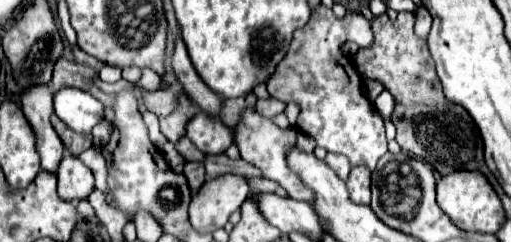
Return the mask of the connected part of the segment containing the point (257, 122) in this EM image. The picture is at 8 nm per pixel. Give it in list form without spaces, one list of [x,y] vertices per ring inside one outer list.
[[[245,108],[243,110],[243,116],[239,118],[237,122],[237,130],[235,130],[235,144],[241,152],[241,158],[257,168],[263,170],[263,176],[265,178],[271,178],[271,180],[277,180],[293,200],[313,200],[313,192],[309,192],[309,188],[305,188],[301,184],[301,180],[297,180],[297,176],[287,168],[287,162],[285,162],[285,148],[289,144],[293,144],[297,140],[297,132],[295,130],[281,130],[279,126],[275,126],[271,120],[265,120],[263,116],[259,116],[255,112],[255,108]]]

